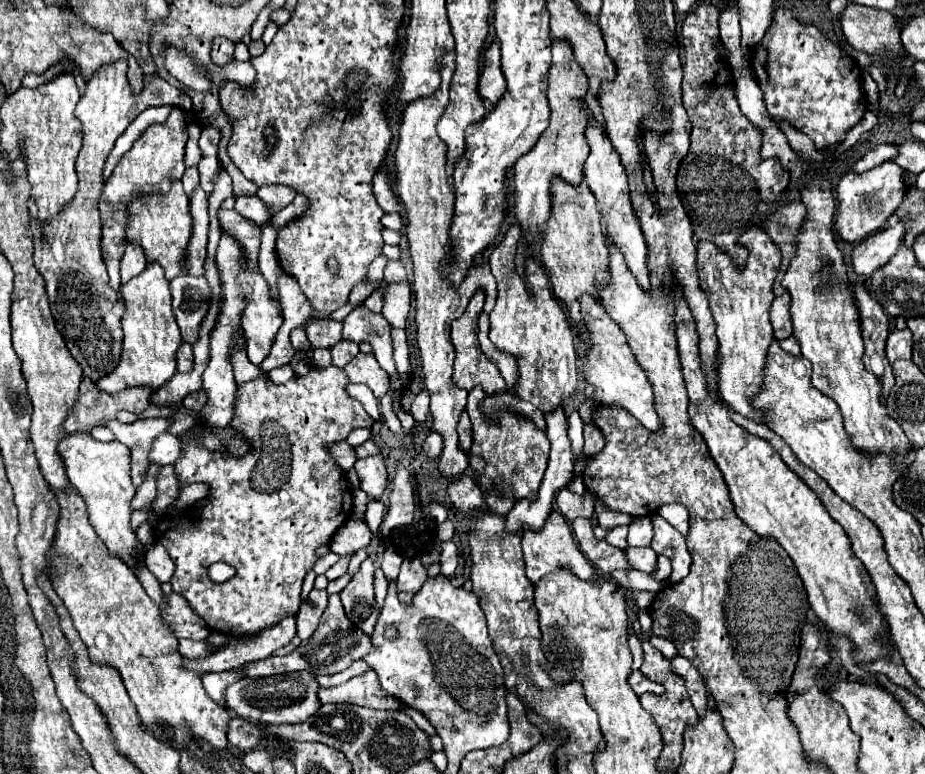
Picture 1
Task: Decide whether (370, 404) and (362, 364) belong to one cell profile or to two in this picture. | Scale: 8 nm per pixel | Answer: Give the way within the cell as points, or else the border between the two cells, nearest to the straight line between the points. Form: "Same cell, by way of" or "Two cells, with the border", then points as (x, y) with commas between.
Two cells, with the border (349, 384), (367, 385), (367, 387), (369, 387), (369, 389), (373, 391), (375, 399), (380, 400), (382, 402)

